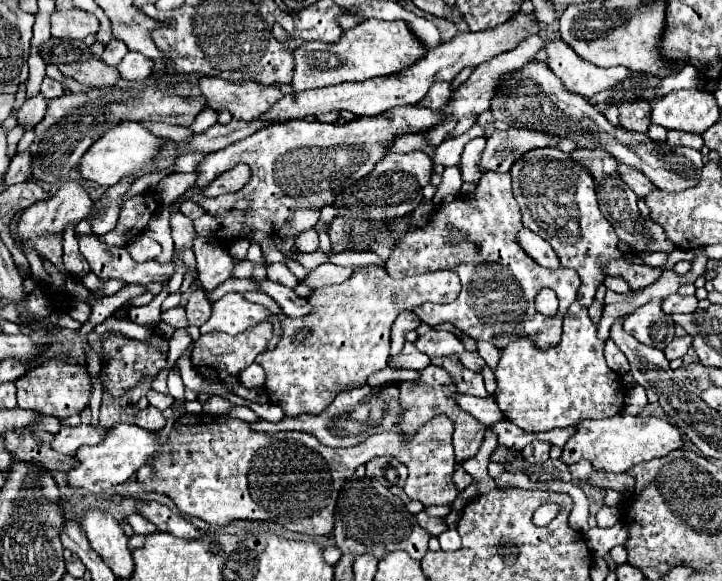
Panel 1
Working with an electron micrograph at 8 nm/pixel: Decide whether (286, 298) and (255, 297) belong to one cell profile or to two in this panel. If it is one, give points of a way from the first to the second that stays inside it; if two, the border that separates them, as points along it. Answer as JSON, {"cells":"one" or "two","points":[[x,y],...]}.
{"cells":"two","points":[[260,291],[273,298],[281,306],[283,313]]}

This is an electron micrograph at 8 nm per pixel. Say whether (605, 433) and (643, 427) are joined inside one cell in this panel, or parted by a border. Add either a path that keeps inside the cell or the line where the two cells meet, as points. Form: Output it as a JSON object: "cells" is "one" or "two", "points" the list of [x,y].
{"cells":"one","points":[[627,441]]}

